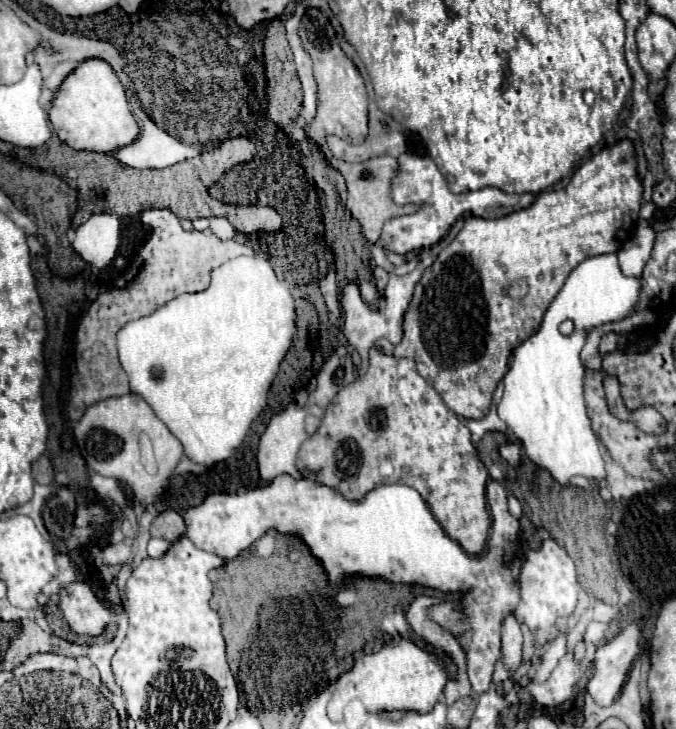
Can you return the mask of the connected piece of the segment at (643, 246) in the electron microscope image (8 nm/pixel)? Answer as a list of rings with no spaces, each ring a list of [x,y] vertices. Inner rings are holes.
[[[639,220],[633,238],[617,252],[619,266],[625,276],[641,276],[647,258],[651,256],[655,244],[655,232],[647,220]]]

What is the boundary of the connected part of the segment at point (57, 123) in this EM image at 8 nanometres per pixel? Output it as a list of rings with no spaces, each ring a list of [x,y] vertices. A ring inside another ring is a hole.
[[[103,60],[81,62],[55,92],[49,108],[49,122],[61,142],[73,150],[111,152],[131,144],[139,136],[137,122],[129,110],[125,90],[113,68]]]

